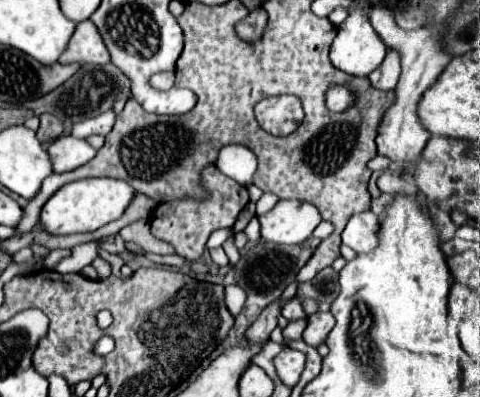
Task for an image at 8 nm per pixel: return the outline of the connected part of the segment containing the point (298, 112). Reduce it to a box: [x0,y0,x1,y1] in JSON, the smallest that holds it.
[255,97,303,135]

